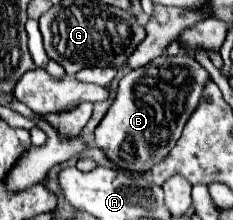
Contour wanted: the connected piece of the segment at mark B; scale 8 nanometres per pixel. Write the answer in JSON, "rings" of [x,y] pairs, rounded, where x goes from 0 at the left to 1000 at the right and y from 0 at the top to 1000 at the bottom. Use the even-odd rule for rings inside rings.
{"rings":[[[803,245],[751,264],[682,255],[648,291],[562,318],[519,355],[485,482],[408,582],[408,655],[502,764],[639,782],[760,655],[803,536],[863,445],[888,355],[888,318]]]}

